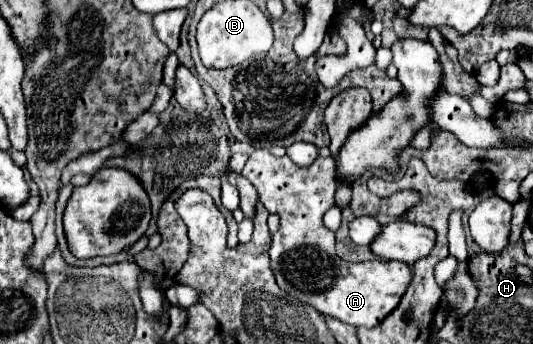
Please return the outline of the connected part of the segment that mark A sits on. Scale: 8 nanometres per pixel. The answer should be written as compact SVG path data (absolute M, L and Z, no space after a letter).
M256 149L242 175L256 187L268 213L280 217L280 229L272 235L270 245L272 271L280 289L320 313L354 327L376 327L400 303L404 289L412 283L412 265L384 259L346 263L334 253L332 231L322 223L322 215L334 205L334 157L318 157L310 167L298 167L288 155L274 157L268 149Z

